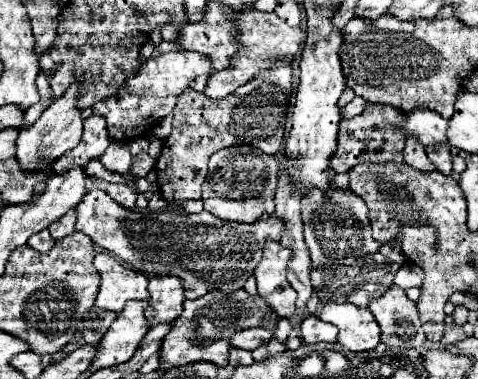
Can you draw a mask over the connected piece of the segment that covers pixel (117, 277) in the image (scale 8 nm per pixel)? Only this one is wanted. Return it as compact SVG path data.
M109 254L95 256L95 268L101 274L101 288L95 304L113 312L121 312L127 300L147 300L147 276L135 270L129 270L119 260Z

